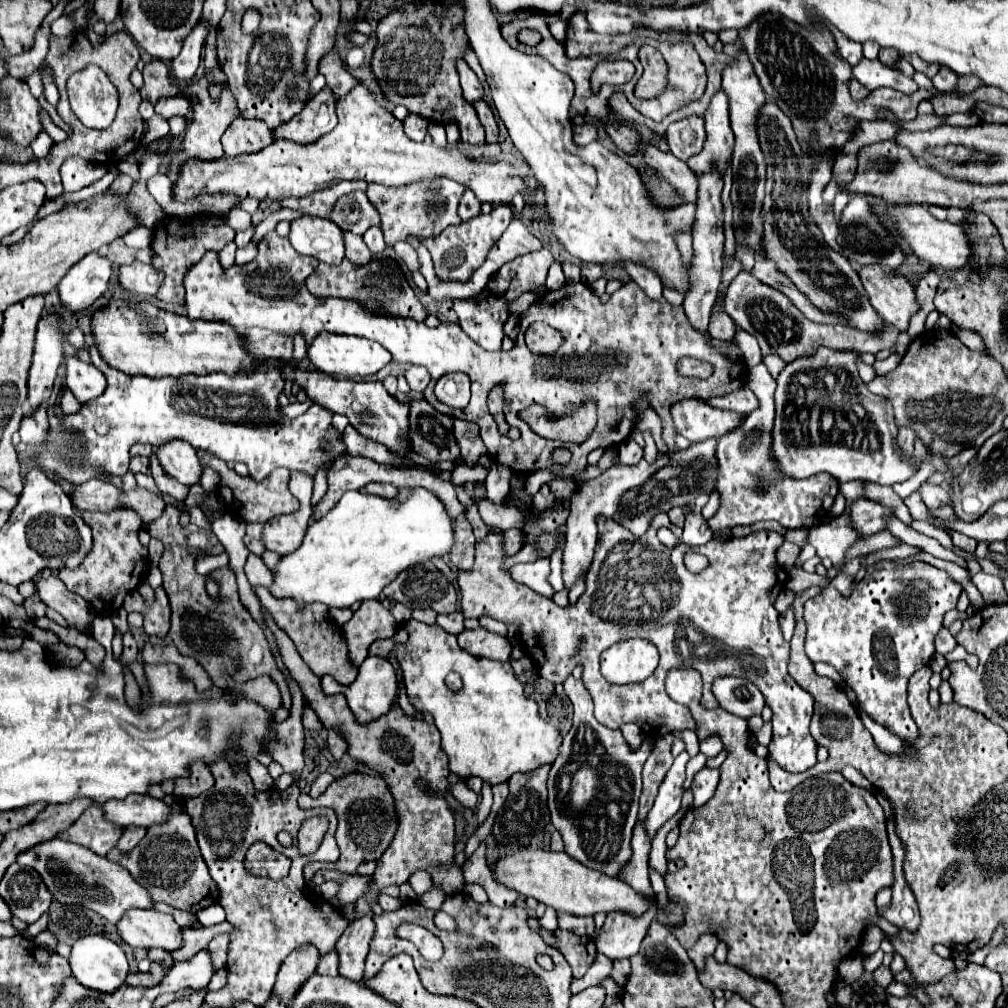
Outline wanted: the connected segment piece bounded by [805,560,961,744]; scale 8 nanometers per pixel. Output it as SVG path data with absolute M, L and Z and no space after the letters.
M879 560L877 564L867 566L865 578L855 586L849 598L843 598L835 588L829 586L821 590L819 596L805 602L805 652L811 662L827 662L835 666L845 684L857 694L861 710L901 740L913 744L919 738L919 728L909 714L908 681L915 670L931 662L935 654L935 636L943 628L943 616L957 606L959 594L961 584L957 584L947 572L927 562L897 564L893 560Z

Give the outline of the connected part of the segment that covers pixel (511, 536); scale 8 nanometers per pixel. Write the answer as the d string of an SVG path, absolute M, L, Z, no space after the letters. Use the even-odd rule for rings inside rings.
M517 528L505 530L505 552L509 556L517 554L523 548L523 544L525 544L525 536L523 536L521 530L517 530Z

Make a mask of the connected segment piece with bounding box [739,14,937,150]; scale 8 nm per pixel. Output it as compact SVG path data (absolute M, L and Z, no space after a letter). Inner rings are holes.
M769 14L769 18L759 18L751 30L739 32L739 40L755 68L755 74L767 94L767 100L777 104L793 122L799 144L807 150L807 134L815 130L823 146L833 146L839 150L853 126L847 122L847 116L855 120L875 120L877 108L889 108L901 120L913 120L917 116L917 104L921 100L937 94L931 90L917 90L913 94L903 94L891 88L877 88L863 100L853 100L849 92L849 80L853 78L853 66L837 52L835 38L827 30L807 30L787 18Z

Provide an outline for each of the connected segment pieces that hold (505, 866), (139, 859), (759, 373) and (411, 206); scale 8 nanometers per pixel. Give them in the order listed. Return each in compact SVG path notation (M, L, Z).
M519 848L495 860L491 872L499 884L519 892L521 896L533 896L539 902L553 906L557 912L569 912L575 916L591 916L597 912L613 912L613 910L643 914L649 908L649 900L637 894L631 886L627 886L619 878L611 878L603 872L579 864L577 860L569 858L565 852Z
M173 806L167 820L161 824L151 824L147 830L147 836L131 850L121 852L117 846L107 854L113 862L121 864L131 872L135 882L139 882L151 896L153 902L165 902L173 908L187 910L187 912L199 912L205 906L211 906L211 902L217 902L217 886L211 880L207 872L207 864L199 852L195 830L191 826L189 816L179 808Z
M757 364L749 370L749 388L755 392L759 406L747 414L747 418L719 438L719 478L717 490L721 492L721 508L709 520L713 532L733 526L747 526L759 520L777 520L783 528L813 528L827 520L835 496L839 494L839 482L831 474L815 474L811 478L779 478L773 456L773 418L775 418L775 378L767 372L765 364Z
M437 177L429 186L415 183L397 188L385 188L379 184L369 184L365 194L369 196L369 202L375 206L381 218L381 228L385 234L385 242L393 246L395 242L403 242L409 236L417 236L419 240L435 238L445 230L447 226L455 226L461 222L457 208L459 200L465 194L465 186L459 182L453 182L446 177Z

